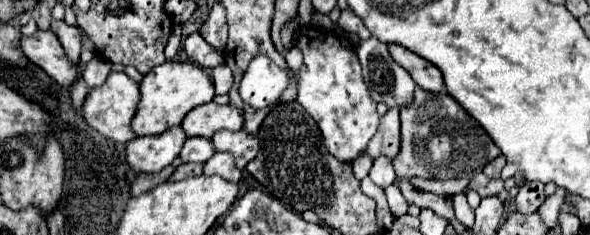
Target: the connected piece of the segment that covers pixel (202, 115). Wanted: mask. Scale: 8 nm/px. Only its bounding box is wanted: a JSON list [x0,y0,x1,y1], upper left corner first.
[181,102,243,138]

